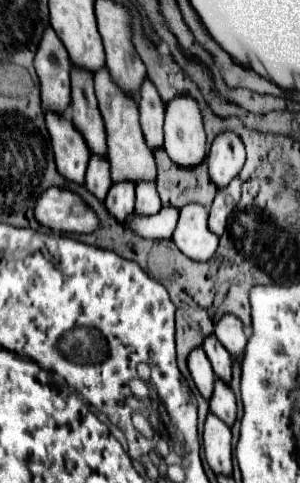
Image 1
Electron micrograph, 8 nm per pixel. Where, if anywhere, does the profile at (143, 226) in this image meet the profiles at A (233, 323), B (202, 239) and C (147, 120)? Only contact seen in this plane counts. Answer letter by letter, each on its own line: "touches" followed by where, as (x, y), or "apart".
A: apart
B: touches (176, 223)
C: apart

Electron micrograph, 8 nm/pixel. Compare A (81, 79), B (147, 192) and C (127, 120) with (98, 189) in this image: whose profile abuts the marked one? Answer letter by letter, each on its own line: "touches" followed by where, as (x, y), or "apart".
A: touches (98, 155)
B: apart
C: touches (109, 170)

